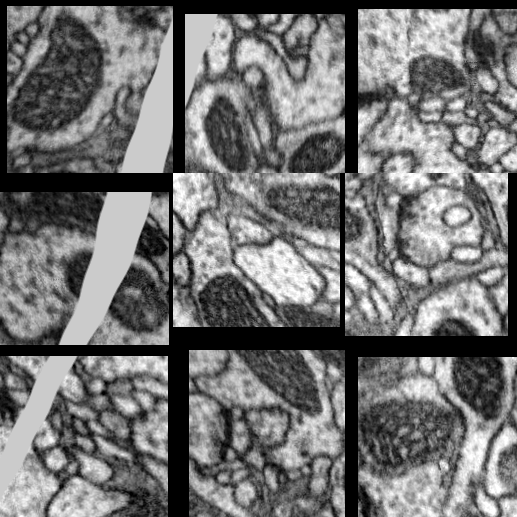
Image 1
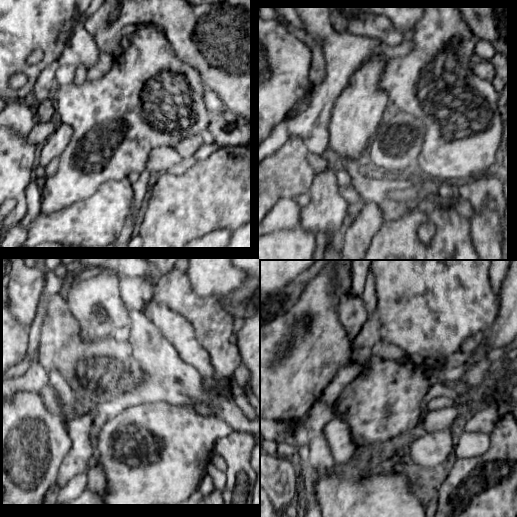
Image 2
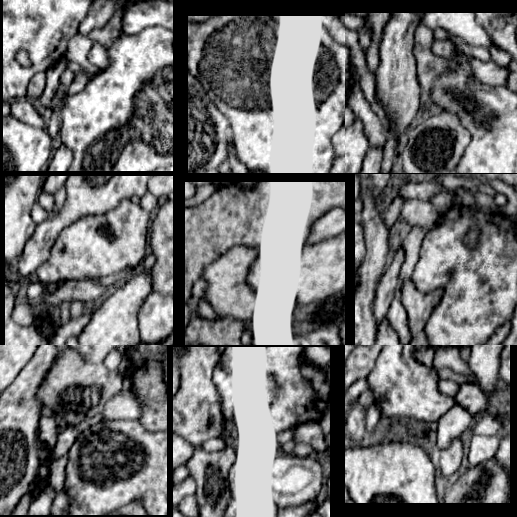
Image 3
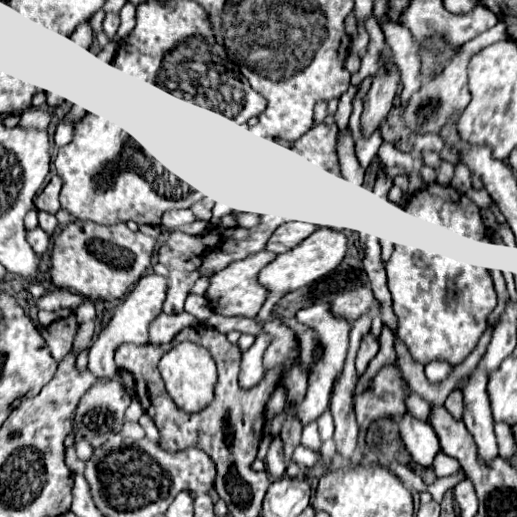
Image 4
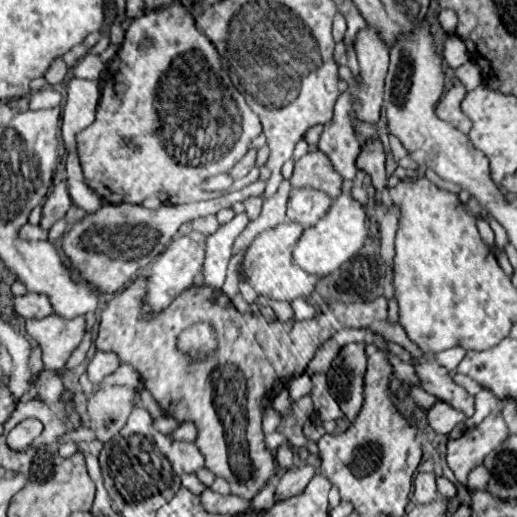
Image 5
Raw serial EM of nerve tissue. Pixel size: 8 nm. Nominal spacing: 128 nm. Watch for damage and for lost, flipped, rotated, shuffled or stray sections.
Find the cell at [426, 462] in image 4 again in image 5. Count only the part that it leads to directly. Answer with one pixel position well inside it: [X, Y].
[443, 418]

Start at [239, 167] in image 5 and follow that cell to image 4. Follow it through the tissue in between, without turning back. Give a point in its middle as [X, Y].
[203, 211]

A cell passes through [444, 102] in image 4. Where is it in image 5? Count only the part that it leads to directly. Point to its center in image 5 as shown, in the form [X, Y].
[449, 110]

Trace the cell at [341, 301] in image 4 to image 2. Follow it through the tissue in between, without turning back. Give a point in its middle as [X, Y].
[359, 235]

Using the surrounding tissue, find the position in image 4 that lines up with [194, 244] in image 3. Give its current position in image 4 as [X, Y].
[181, 261]

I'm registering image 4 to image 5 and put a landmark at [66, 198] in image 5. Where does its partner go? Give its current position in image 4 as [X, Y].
[58, 206]

